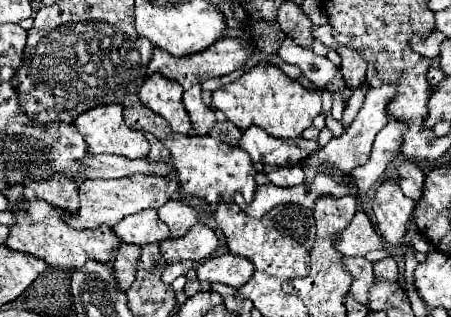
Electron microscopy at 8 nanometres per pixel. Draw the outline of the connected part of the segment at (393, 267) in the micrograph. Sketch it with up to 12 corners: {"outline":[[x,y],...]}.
{"outline":[[392,257],[376,261],[376,279],[398,279],[398,265]]}

